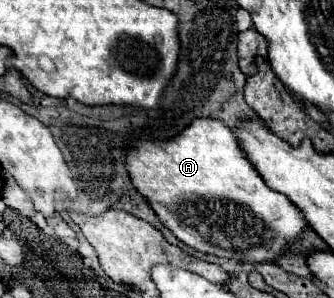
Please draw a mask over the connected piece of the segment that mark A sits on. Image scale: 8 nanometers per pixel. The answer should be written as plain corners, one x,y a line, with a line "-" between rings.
195,118
195,122
169,140
137,138
135,146
125,152
125,166
135,190
147,200
151,210
155,210
163,226
183,244
205,254
243,262
273,262
307,226
301,212
283,194
265,186
263,178
241,152
235,132
213,118

